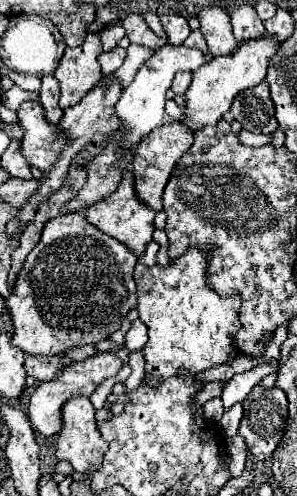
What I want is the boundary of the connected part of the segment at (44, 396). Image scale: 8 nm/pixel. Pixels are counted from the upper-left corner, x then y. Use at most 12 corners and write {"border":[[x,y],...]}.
{"border":[[111,354],[73,362],[29,398],[31,426],[53,436],[61,404],[91,392],[121,368]]}

